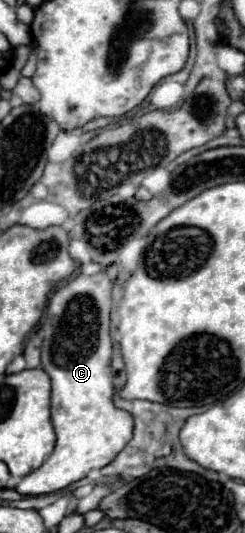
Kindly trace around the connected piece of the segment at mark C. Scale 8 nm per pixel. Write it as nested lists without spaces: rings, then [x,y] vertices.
[[[100,271],[100,273],[96,273],[96,275],[78,275],[76,279],[72,279],[72,281],[66,283],[64,287],[60,287],[60,289],[52,295],[52,299],[50,299],[50,303],[48,303],[46,313],[48,313],[50,317],[46,319],[46,327],[44,327],[44,331],[42,331],[42,335],[44,335],[44,343],[42,343],[42,369],[44,369],[44,371],[48,373],[48,377],[52,379],[52,423],[54,423],[58,441],[56,441],[56,447],[54,447],[52,455],[44,461],[44,465],[38,467],[36,471],[28,473],[26,477],[22,477],[20,485],[16,487],[16,491],[22,493],[22,495],[48,495],[48,493],[56,493],[56,491],[60,491],[60,489],[66,489],[68,485],[72,485],[72,483],[84,479],[84,477],[88,475],[90,469],[102,469],[102,467],[106,467],[106,465],[126,447],[126,443],[132,439],[132,431],[134,431],[132,415],[130,415],[128,411],[124,411],[124,409],[118,409],[118,407],[114,405],[114,401],[112,401],[112,397],[114,397],[112,371],[110,371],[112,341],[110,341],[110,333],[108,333],[108,327],[110,327],[110,295],[112,295],[112,281],[110,281],[110,277],[106,275],[106,271]]]

